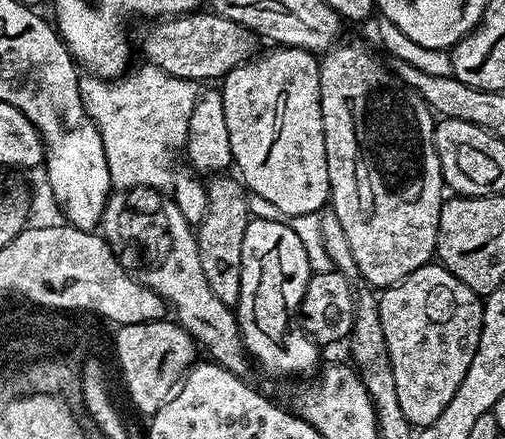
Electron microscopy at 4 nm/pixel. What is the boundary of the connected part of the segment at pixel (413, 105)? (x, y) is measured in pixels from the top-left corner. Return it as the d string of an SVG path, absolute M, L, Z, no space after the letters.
M343 44L335 45L333 48L325 51L324 57L320 62L320 69L318 72L318 79L320 80L320 100L322 101L322 127L324 128L324 144L326 145L326 159L328 160L328 180L330 181L330 201L329 205L332 207L332 213L340 220L340 228L344 228L344 236L348 236L348 248L352 250L352 256L358 265L358 273L364 279L367 278L372 285L377 288L385 288L387 286L396 285L402 278L407 277L414 270L420 268L422 265L429 263L435 257L436 251L434 245L436 244L436 236L438 235L438 221L440 220L440 208L444 201L444 183L442 180L442 169L440 168L440 160L438 153L434 147L434 128L436 125L435 115L432 113L429 106L422 101L422 98L416 91L409 89L405 82L402 82L394 75L393 69L389 65L381 66L368 51L362 46L342 46Z

